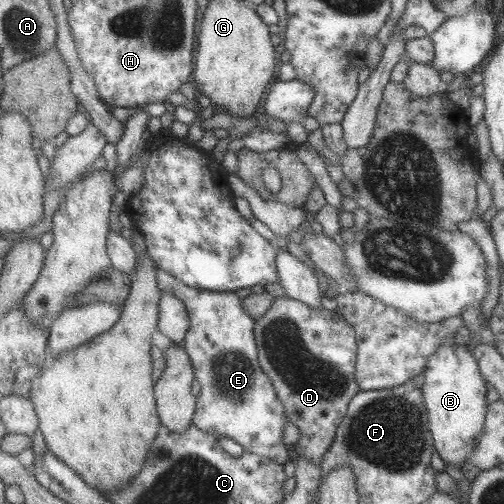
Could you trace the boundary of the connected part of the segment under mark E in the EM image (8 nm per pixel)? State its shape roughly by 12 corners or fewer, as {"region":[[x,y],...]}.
{"region":[[190,288],[192,423],[284,464],[287,414],[233,291]]}

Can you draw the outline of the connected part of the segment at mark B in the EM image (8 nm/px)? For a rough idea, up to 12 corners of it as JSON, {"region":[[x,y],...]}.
{"region":[[466,345],[426,359],[421,396],[445,466],[467,461],[489,387]]}

